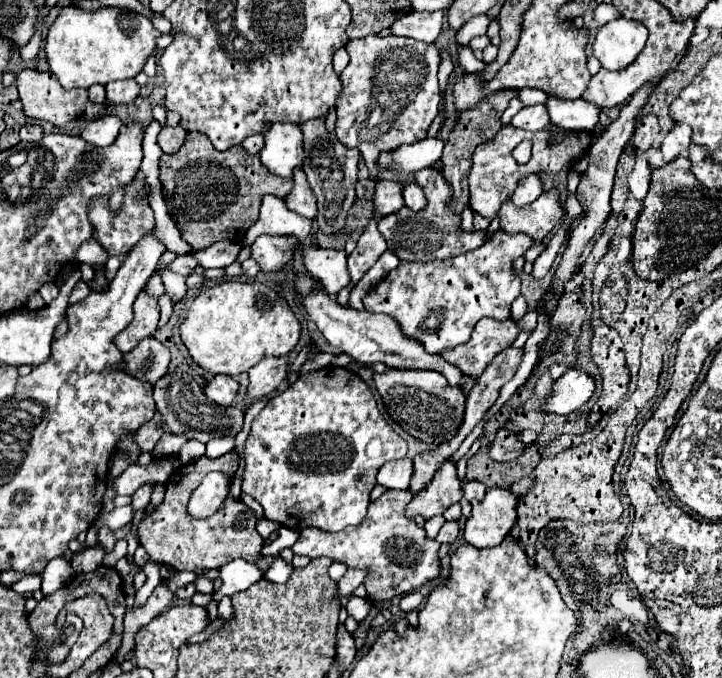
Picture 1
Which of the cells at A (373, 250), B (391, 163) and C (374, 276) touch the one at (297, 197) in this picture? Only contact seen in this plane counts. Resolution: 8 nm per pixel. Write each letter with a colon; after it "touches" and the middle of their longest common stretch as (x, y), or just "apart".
A: apart
B: apart
C: apart

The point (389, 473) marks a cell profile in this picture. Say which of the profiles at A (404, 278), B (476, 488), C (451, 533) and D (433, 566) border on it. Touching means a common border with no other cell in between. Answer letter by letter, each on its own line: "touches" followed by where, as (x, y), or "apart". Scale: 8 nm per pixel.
A: apart
B: apart
C: apart
D: touches (397, 489)

